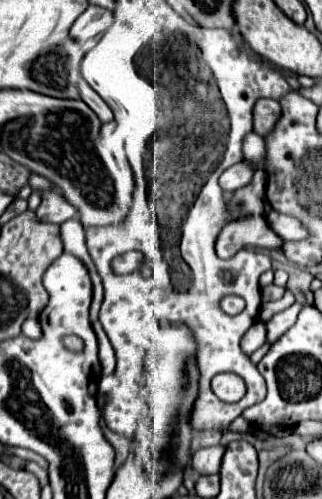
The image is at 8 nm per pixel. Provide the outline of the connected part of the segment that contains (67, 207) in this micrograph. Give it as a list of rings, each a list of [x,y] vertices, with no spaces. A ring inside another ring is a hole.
[[[31,174],[29,176],[29,186],[43,190],[43,202],[35,210],[37,220],[43,220],[43,222],[49,222],[49,224],[63,224],[65,220],[77,216],[75,208],[71,208],[71,204],[67,204],[67,200],[59,192],[55,192],[51,182],[45,180],[43,176]]]

